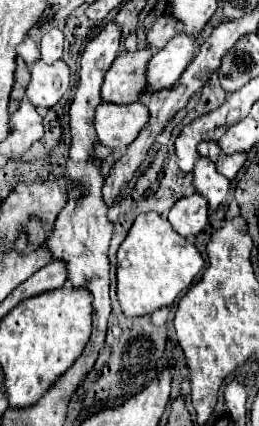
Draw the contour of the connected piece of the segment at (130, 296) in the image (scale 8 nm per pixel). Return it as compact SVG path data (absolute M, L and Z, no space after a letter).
M155 211L139 215L117 251L117 297L123 313L141 317L173 305L175 297L193 283L203 265L205 261L199 249L177 235L163 215Z

